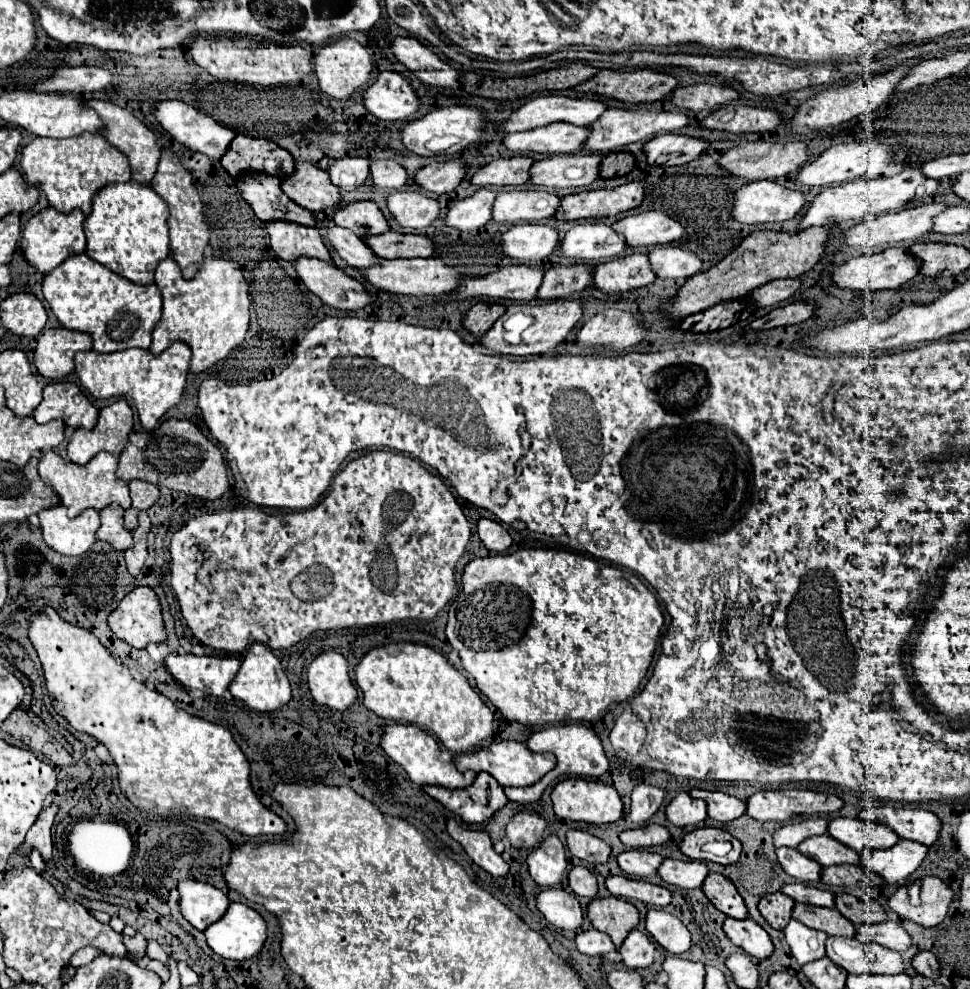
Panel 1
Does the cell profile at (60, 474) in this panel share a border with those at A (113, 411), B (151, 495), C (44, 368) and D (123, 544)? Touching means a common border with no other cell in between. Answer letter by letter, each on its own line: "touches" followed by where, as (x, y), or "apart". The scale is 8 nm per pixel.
A: touches (92, 457)
B: touches (130, 495)
C: apart
D: touches (111, 504)

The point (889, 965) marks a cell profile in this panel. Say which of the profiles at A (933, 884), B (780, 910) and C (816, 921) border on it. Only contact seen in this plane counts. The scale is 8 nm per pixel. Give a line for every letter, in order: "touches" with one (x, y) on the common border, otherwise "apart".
A: apart
B: apart
C: touches (841, 935)

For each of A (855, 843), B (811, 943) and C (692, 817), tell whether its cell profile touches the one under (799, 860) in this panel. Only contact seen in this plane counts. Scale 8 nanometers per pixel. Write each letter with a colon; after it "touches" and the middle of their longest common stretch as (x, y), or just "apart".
A: apart
B: apart
C: apart

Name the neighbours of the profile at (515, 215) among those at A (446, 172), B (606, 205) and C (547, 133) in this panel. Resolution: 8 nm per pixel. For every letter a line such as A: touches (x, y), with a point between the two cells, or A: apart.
A: apart
B: touches (557, 206)
C: apart

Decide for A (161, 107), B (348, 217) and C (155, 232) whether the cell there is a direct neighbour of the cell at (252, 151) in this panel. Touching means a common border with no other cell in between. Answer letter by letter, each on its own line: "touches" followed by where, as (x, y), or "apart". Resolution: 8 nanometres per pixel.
A: touches (228, 147)
B: apart
C: apart

